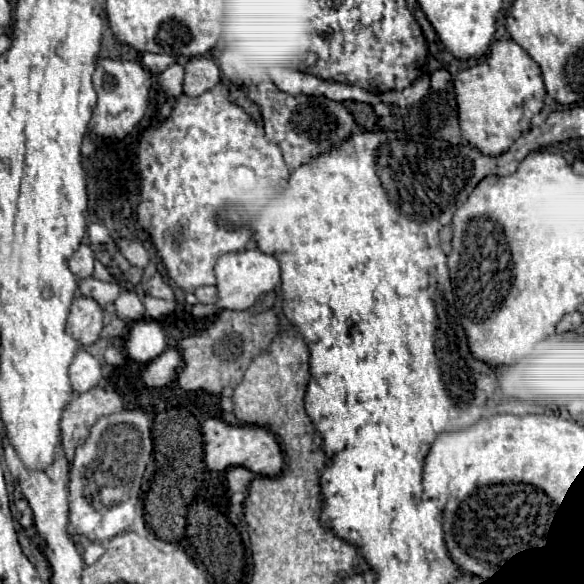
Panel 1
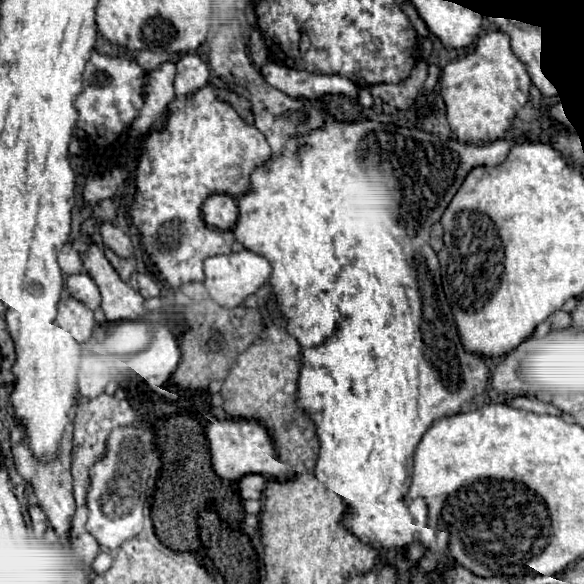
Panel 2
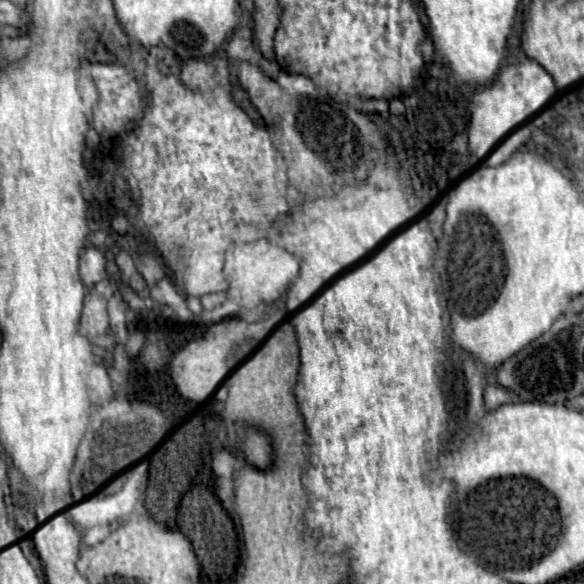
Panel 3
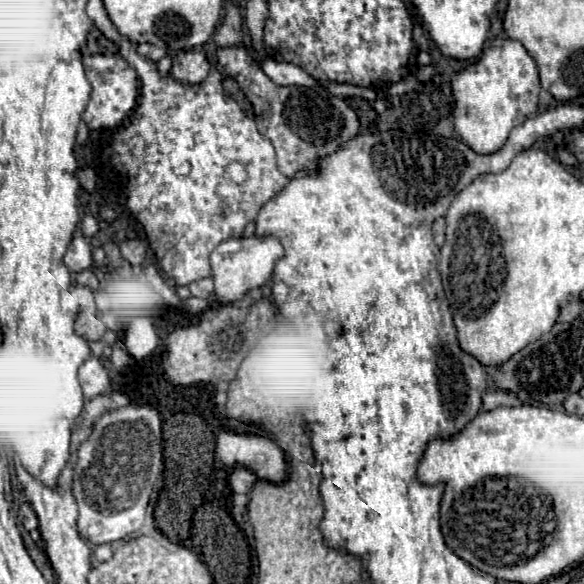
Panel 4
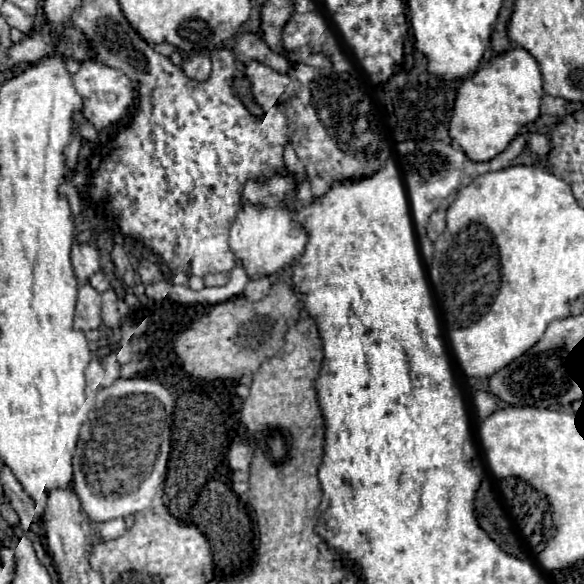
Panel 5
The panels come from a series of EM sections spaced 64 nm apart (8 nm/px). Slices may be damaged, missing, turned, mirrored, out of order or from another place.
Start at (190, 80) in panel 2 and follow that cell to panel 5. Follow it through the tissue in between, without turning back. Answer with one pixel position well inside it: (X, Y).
(199, 67)

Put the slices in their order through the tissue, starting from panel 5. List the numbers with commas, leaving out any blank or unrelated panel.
5, 3, 4, 1, 2

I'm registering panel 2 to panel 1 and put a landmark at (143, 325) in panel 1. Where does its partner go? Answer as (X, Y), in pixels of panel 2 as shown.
(132, 320)

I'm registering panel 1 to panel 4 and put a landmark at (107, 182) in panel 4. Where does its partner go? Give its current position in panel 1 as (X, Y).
(114, 187)

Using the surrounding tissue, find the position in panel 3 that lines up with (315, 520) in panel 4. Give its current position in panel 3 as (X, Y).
(304, 510)

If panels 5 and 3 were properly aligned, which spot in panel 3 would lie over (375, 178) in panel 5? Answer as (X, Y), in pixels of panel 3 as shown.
(367, 205)

